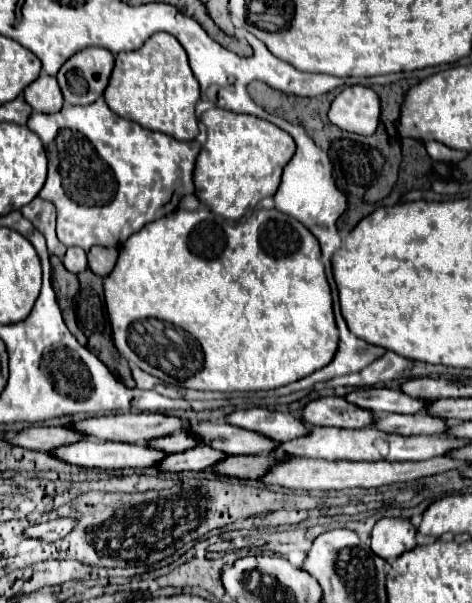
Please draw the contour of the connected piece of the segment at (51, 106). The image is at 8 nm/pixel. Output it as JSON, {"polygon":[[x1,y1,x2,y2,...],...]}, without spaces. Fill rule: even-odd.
{"polygon":[[41,75,25,91,25,101,39,113,59,113,63,109,63,95,57,79,51,75]]}

